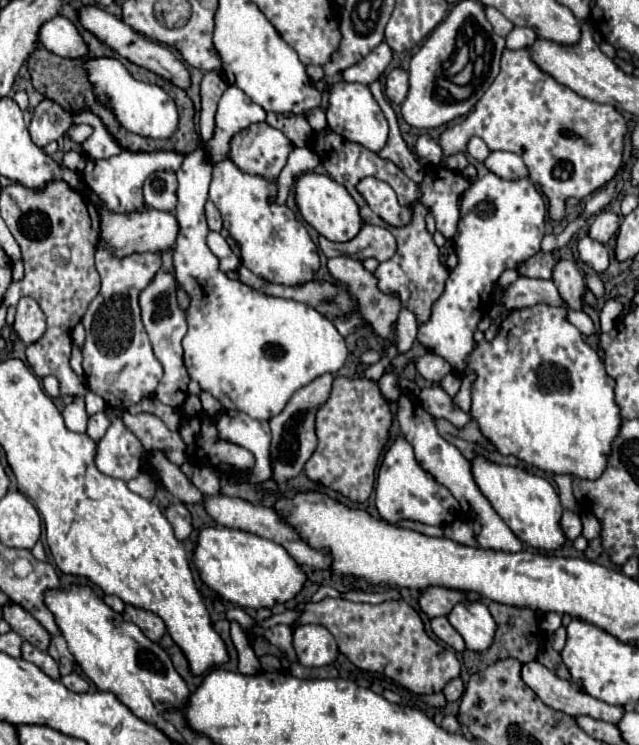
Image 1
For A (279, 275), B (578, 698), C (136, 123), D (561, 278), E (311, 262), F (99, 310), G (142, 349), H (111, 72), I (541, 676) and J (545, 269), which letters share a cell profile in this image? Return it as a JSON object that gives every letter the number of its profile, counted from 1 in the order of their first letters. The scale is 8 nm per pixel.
{"A":1,"B":2,"C":3,"D":4,"E":1,"F":5,"G":5,"H":3,"I":2,"J":6}

